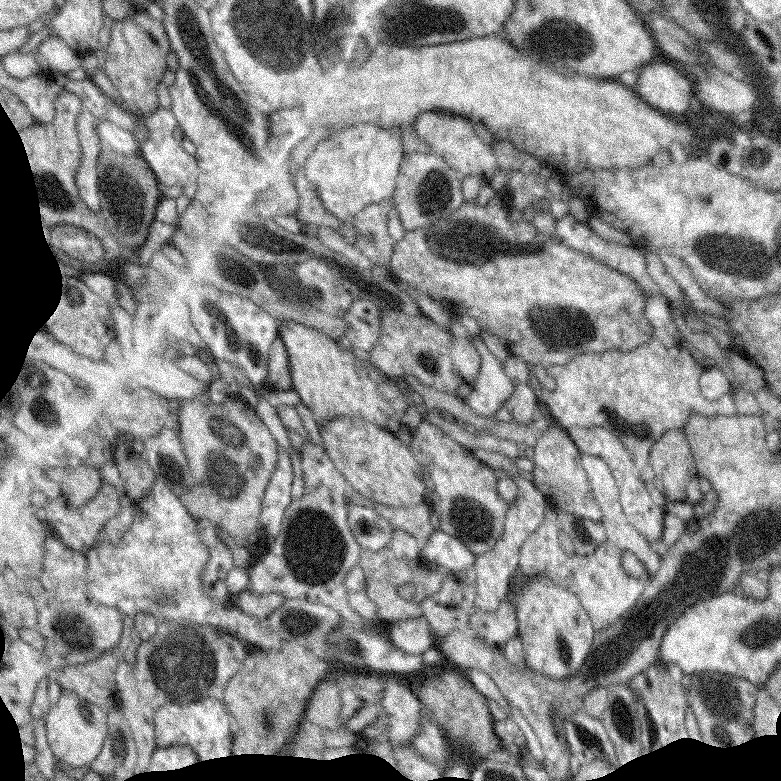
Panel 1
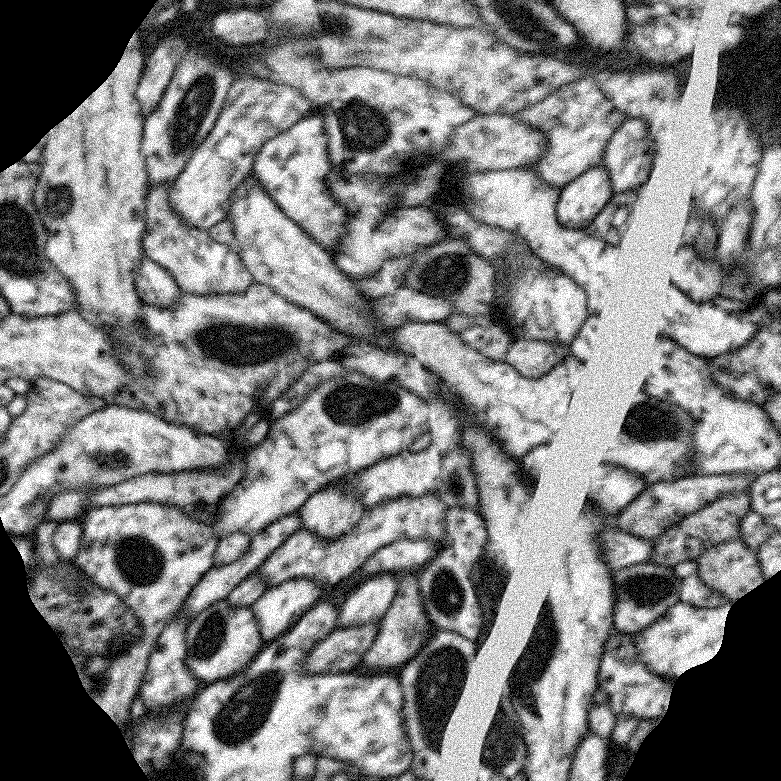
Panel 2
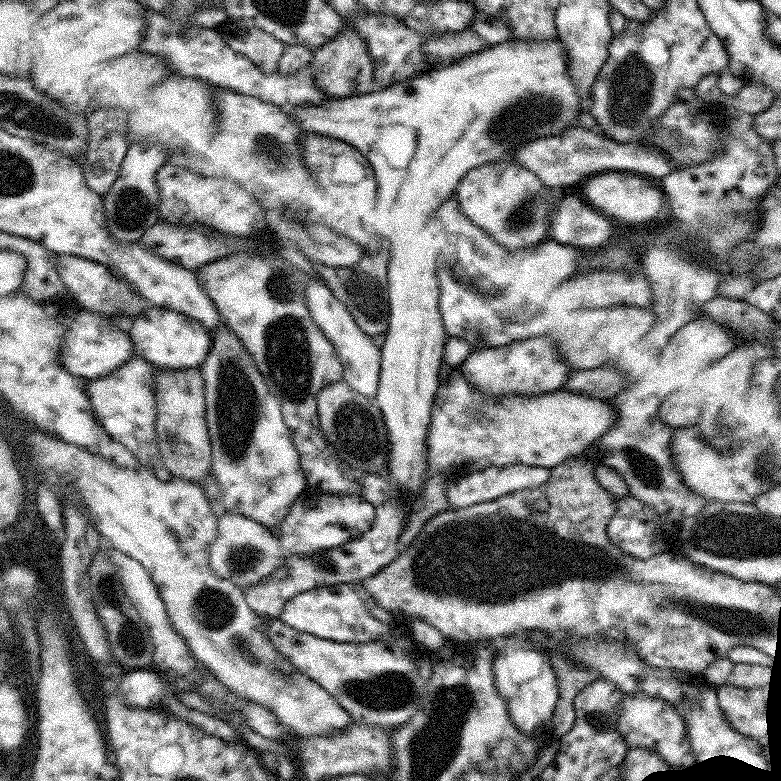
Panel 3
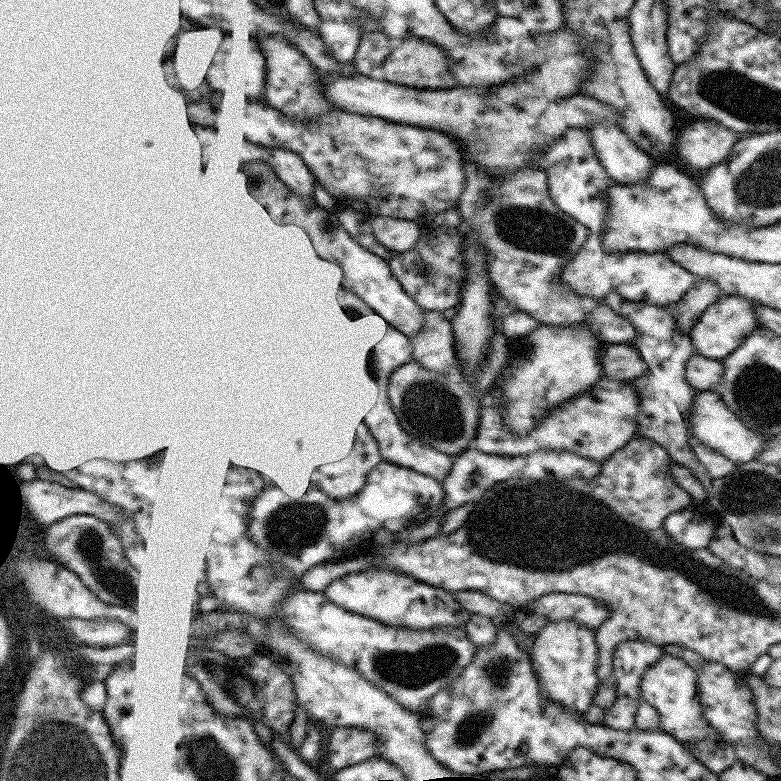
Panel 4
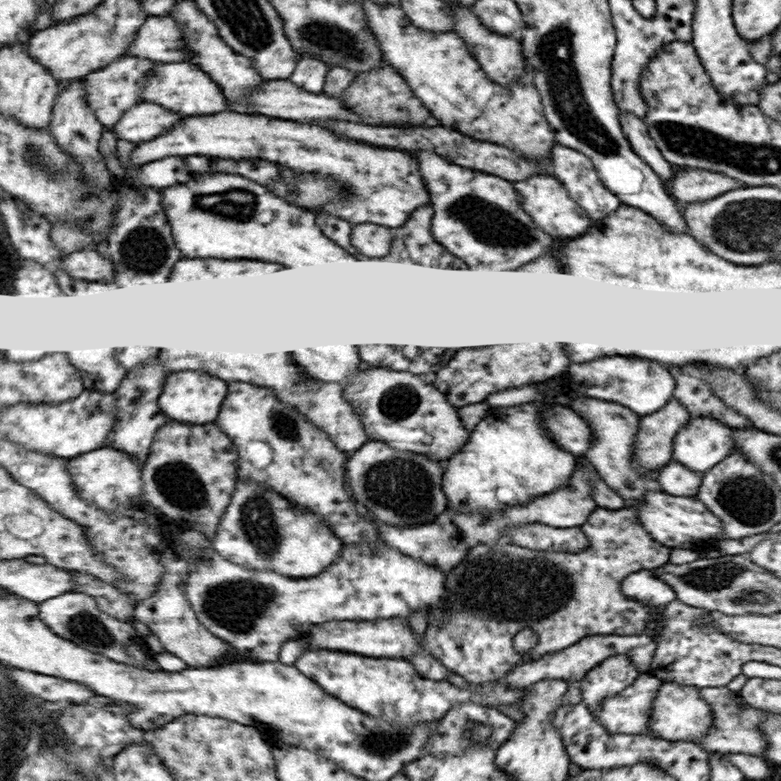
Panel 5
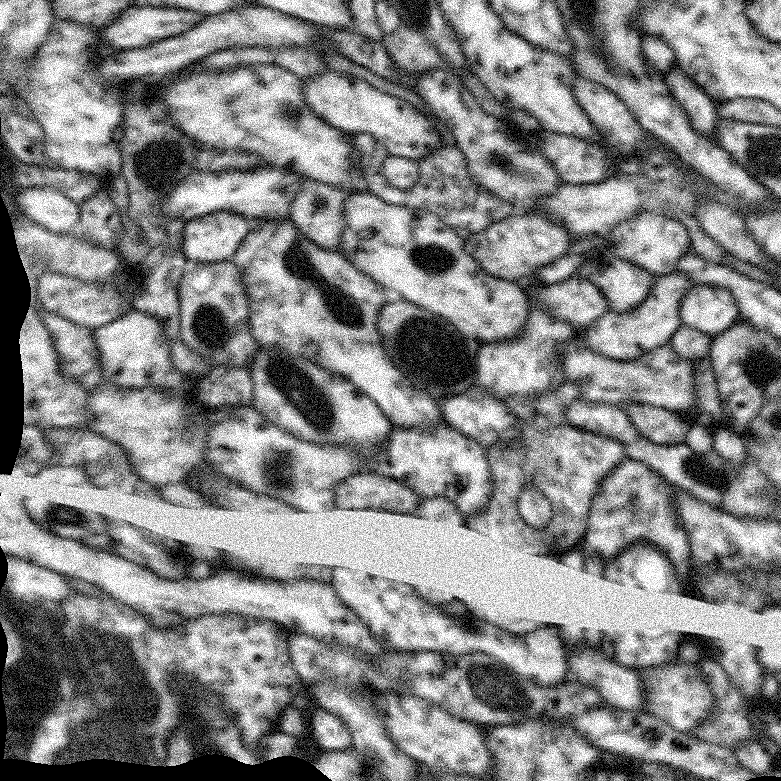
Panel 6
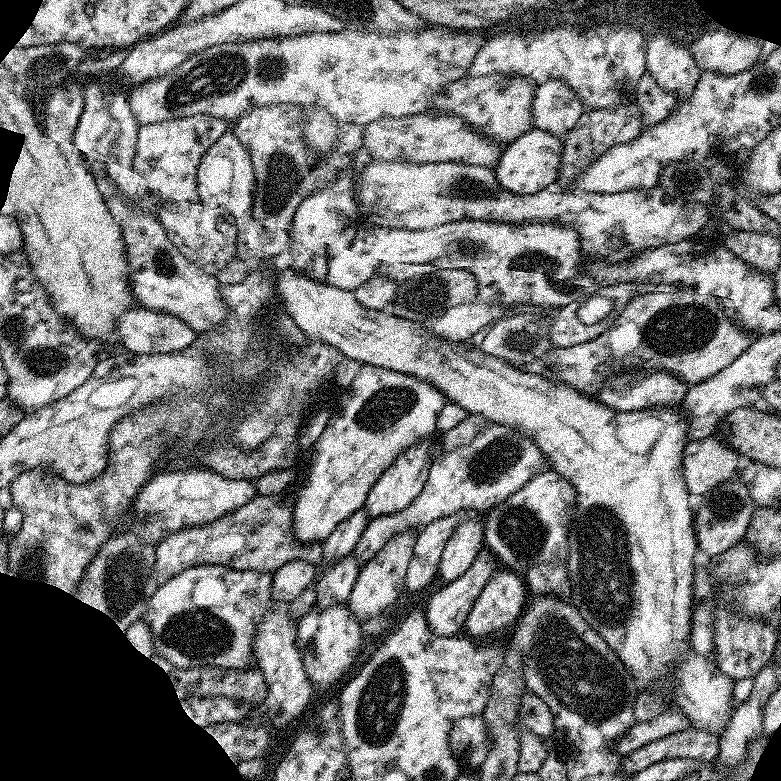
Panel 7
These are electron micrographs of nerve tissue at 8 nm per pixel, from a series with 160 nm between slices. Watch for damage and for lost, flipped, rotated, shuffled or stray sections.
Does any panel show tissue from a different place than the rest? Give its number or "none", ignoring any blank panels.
1

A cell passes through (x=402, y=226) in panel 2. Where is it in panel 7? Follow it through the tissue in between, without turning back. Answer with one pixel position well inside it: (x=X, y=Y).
(x=378, y=292)

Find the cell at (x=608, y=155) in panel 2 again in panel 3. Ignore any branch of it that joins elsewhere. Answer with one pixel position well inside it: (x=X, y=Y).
(x=95, y=345)

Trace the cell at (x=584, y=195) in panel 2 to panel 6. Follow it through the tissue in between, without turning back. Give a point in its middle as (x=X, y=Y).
(x=215, y=236)

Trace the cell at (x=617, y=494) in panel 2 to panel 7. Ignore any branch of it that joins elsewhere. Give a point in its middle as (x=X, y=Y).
(x=641, y=392)

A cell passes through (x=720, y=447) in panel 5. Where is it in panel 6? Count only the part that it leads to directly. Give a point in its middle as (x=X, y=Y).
(x=710, y=308)

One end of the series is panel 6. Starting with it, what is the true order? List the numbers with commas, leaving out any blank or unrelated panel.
6, 5, 4, 3, 7, 2

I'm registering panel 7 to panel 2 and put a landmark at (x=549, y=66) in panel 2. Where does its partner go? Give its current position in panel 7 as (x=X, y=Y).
(x=418, y=66)

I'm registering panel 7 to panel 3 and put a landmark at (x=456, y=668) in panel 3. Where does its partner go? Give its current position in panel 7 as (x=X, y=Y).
(x=187, y=270)

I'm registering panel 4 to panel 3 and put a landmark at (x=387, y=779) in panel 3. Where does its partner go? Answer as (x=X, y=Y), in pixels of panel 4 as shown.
(x=431, y=750)

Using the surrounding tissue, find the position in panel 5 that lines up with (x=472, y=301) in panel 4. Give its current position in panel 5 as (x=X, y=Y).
(x=447, y=371)

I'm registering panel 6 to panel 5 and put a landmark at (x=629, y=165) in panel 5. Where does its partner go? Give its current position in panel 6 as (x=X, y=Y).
(x=666, y=99)

